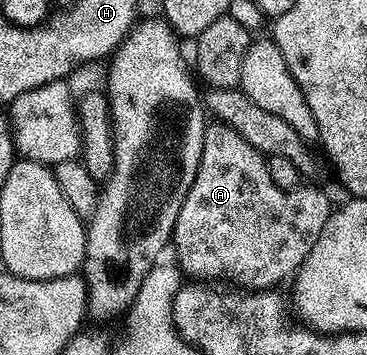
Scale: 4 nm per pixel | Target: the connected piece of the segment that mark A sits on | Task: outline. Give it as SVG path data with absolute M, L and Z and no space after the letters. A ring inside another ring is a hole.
M222 122L206 123L205 133L203 134L203 154L199 158L199 170L195 174L195 182L191 182L191 190L187 190L187 198L179 210L179 218L173 227L171 248L172 251L177 251L177 256L175 255L177 267L181 269L186 277L192 278L197 282L226 280L229 283L226 285L236 286L241 290L276 289L278 287L276 284L283 283L285 279L288 281L296 273L297 269L301 267L302 262L307 258L307 254L311 254L311 246L315 246L315 242L319 242L319 234L323 231L323 226L327 226L327 218L331 211L328 194L320 192L317 188L305 187L298 186L288 192L279 186L275 186L275 182L271 182L271 170L264 152L255 150L255 146L251 146L251 142L247 142L247 138L243 138L243 134L239 134L231 125Z

